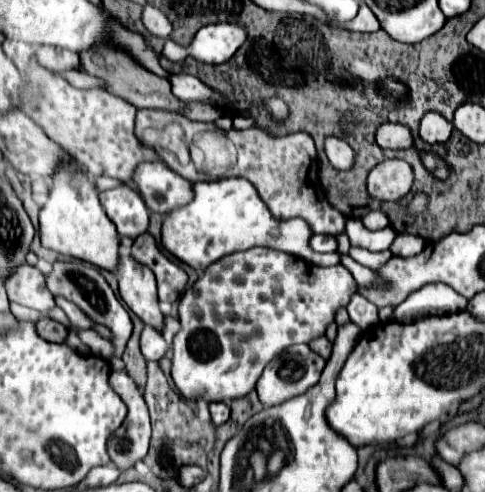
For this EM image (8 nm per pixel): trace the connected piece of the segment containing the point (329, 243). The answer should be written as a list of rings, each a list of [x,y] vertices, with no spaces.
[[[312,235],[310,237],[310,247],[312,251],[318,251],[318,253],[330,253],[330,251],[336,251],[336,239],[330,235]]]

